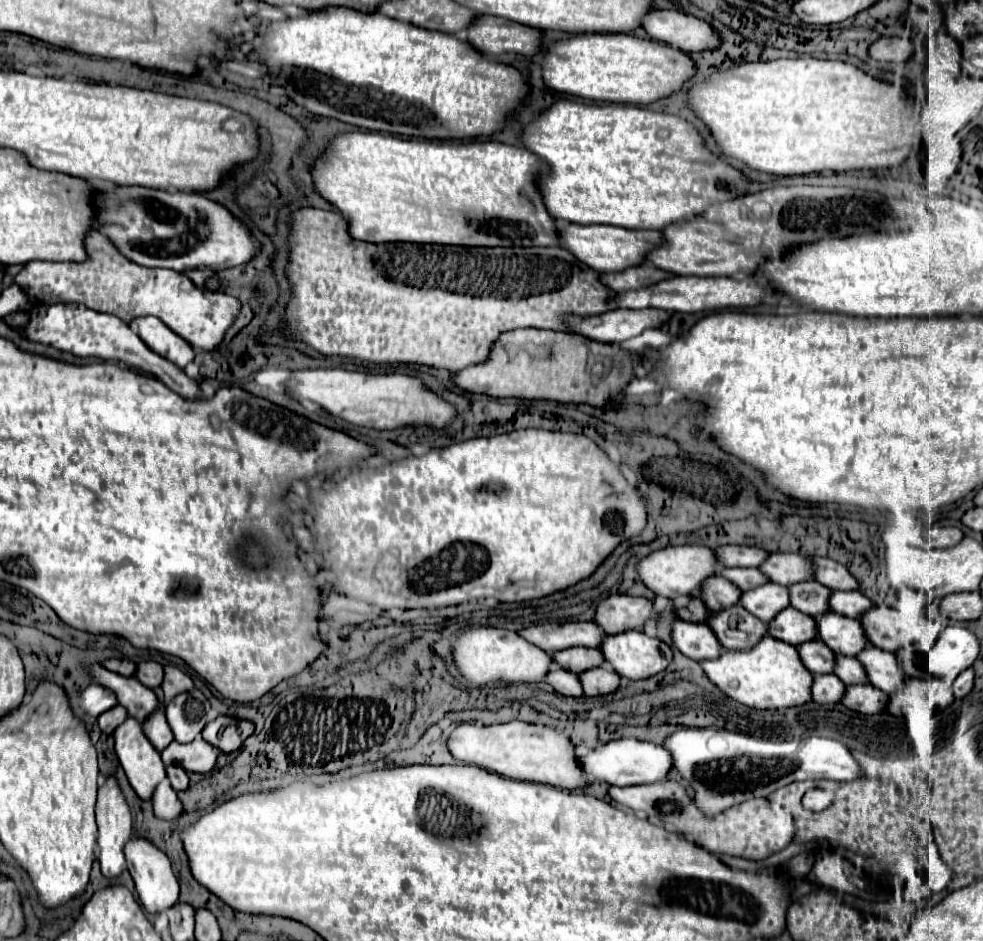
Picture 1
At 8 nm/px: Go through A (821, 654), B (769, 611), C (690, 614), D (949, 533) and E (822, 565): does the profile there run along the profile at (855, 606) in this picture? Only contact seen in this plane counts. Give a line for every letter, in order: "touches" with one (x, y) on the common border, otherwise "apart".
A: apart
B: apart
C: apart
D: apart
E: touches (846, 590)

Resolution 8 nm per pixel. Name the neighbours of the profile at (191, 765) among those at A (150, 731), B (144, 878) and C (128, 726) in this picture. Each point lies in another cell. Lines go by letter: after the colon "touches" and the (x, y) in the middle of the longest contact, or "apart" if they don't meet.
A: touches (167, 745)
B: apart
C: touches (162, 760)

